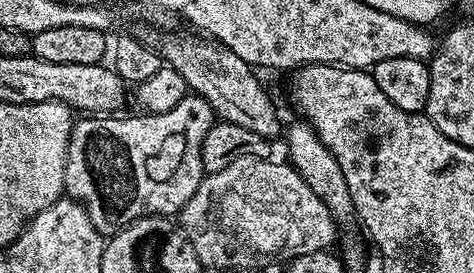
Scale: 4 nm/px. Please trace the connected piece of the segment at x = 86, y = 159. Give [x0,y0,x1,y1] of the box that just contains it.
[64,93,217,236]

